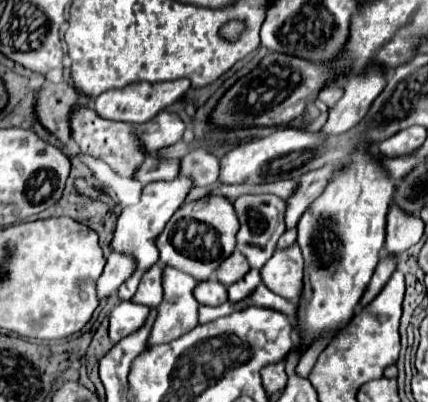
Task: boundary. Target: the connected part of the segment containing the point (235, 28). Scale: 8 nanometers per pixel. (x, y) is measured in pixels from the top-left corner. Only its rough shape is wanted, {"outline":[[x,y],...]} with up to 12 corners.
{"outline":[[229,21],[221,35],[227,41],[239,39],[243,23]]}

